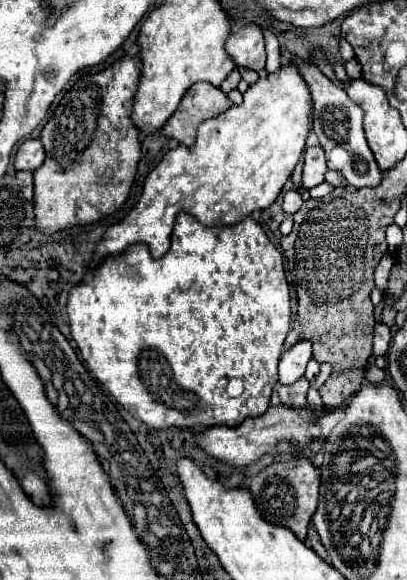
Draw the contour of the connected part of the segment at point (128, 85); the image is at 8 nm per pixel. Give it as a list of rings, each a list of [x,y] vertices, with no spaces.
[[[123,57],[99,73],[85,73],[61,99],[59,107],[53,111],[53,117],[41,131],[41,143],[45,147],[45,163],[33,173],[35,175],[35,229],[45,235],[57,231],[89,225],[101,217],[117,211],[129,197],[131,185],[135,179],[141,145],[139,131],[131,121],[133,99],[139,87],[139,57]]]

